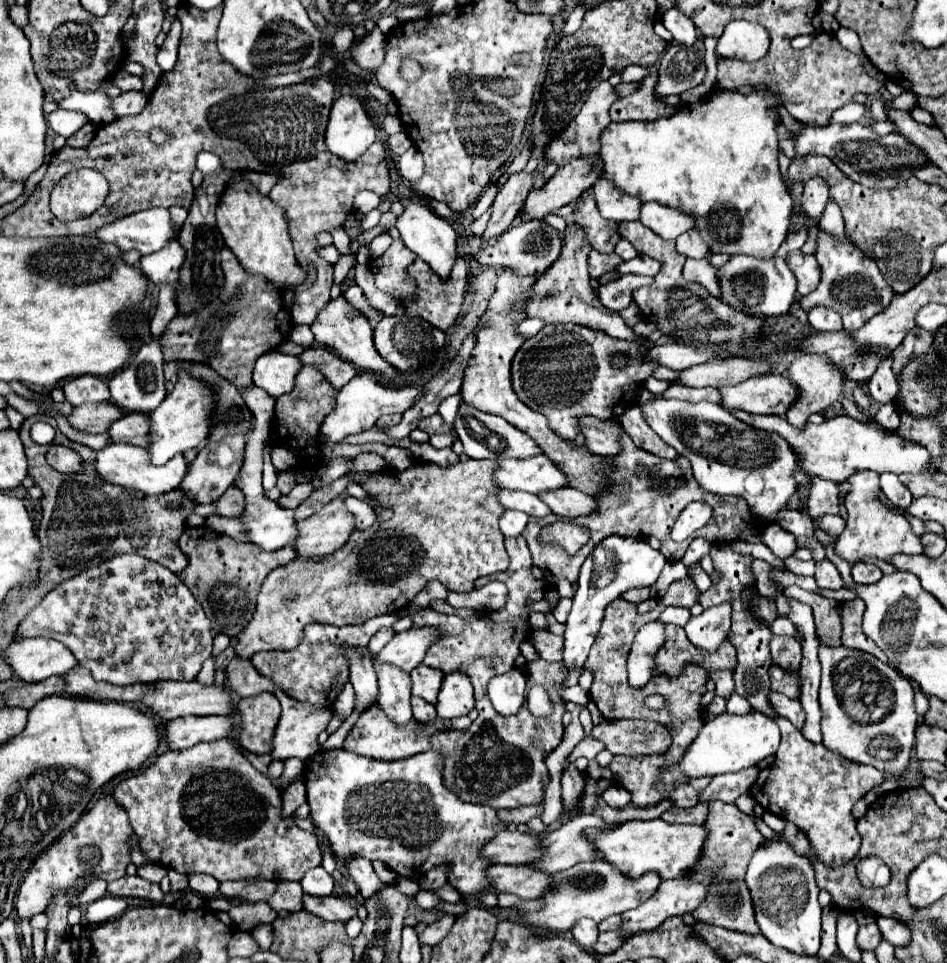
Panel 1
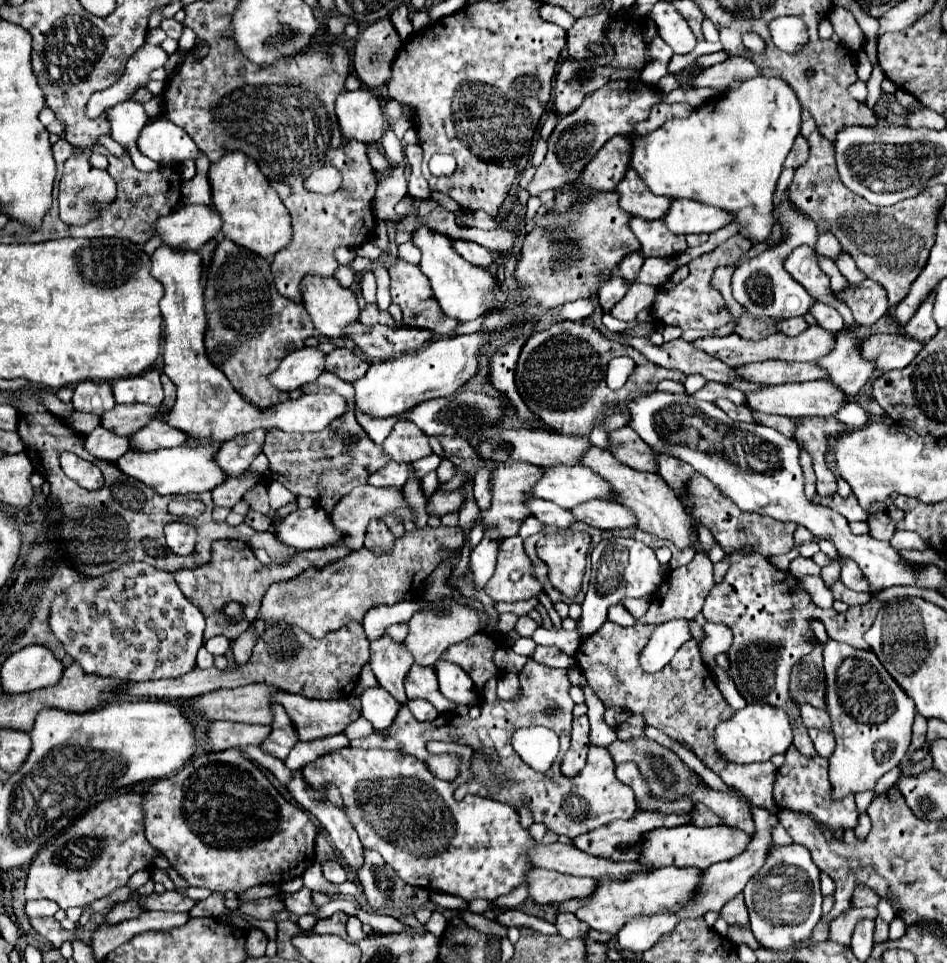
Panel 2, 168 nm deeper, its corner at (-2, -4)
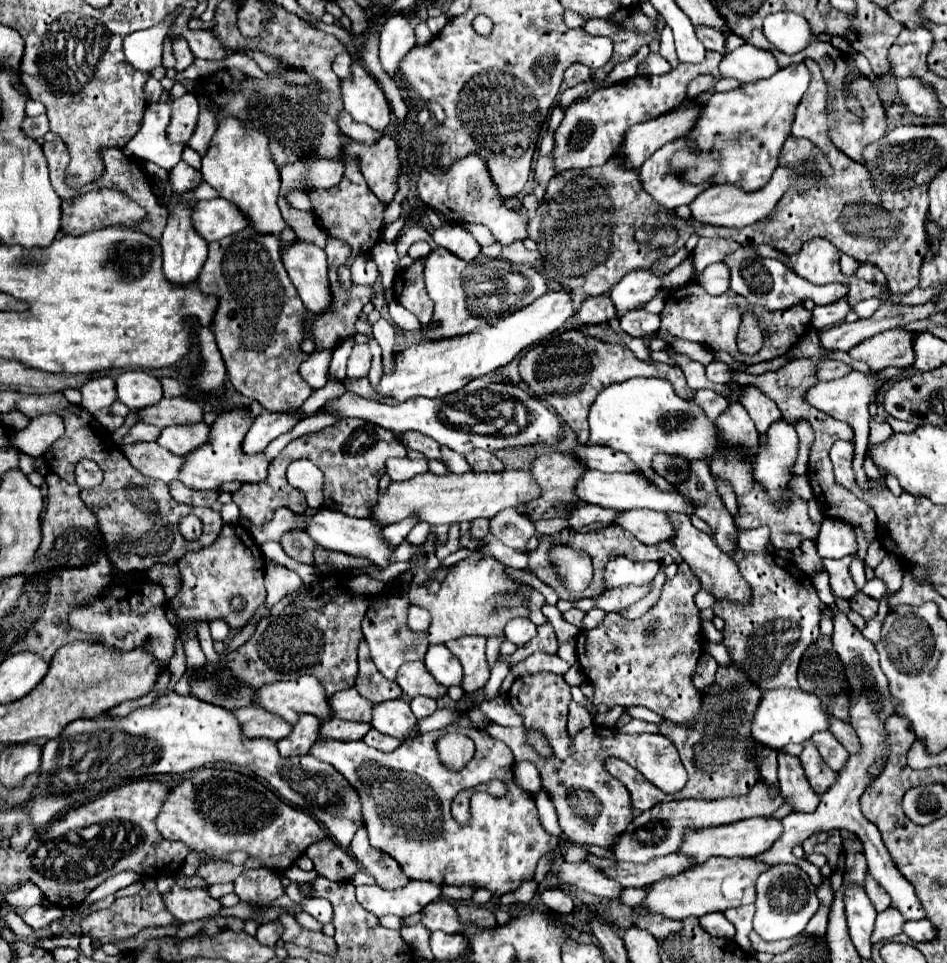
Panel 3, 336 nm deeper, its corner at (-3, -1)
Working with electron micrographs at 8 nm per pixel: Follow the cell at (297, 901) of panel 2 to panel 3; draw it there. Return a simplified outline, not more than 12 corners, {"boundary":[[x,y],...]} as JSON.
{"boundary":[[244,870],[234,892],[244,902],[270,906],[284,896],[272,870]]}

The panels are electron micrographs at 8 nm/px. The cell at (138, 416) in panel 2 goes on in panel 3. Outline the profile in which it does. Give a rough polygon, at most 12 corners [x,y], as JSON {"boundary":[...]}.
{"boundary":[[190,396],[162,398],[138,410],[140,422],[158,428],[202,422]]}

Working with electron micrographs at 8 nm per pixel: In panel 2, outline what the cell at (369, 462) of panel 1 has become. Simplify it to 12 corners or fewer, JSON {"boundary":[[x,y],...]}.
{"boundary":[[399,421],[383,443],[393,461],[429,457],[425,433]]}

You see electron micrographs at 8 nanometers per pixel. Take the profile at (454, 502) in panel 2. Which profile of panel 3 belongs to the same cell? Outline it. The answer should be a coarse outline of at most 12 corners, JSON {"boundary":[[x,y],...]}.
{"boundary":[[522,470],[418,474],[370,506],[380,526],[492,518],[540,496]]}

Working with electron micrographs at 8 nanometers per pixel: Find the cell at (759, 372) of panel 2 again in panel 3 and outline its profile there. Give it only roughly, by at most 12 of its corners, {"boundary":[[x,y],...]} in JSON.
{"boundary":[[820,360],[814,368],[818,380],[842,378],[852,368],[836,360]]}

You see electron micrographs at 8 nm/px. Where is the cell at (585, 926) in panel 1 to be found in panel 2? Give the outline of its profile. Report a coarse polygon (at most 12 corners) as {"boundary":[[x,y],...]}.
{"boundary":[[559,913],[555,921],[561,937],[583,937],[587,925],[573,913]]}

